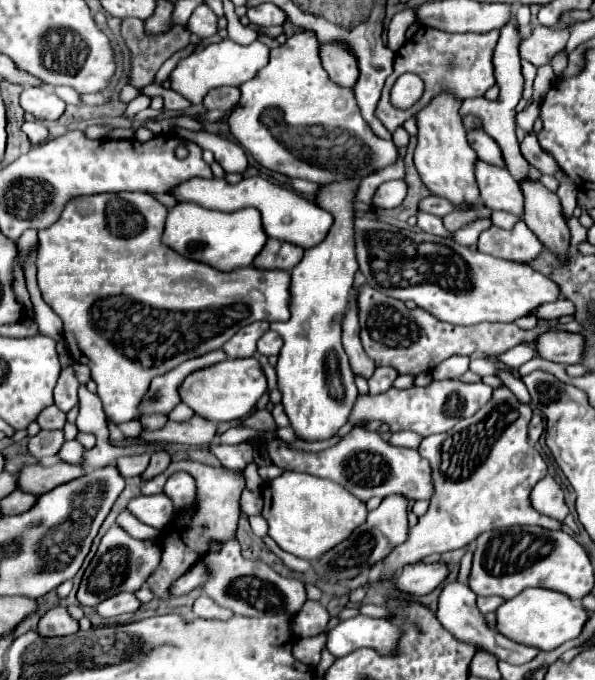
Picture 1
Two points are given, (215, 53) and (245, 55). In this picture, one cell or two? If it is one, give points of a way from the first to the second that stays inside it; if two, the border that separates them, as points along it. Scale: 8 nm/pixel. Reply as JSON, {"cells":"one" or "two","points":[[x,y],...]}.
{"cells":"one","points":[[230,59]]}

